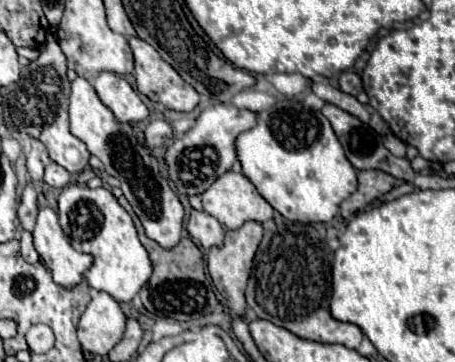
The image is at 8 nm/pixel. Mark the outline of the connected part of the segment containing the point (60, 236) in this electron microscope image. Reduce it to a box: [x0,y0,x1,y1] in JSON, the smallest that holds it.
[33,207,93,287]

